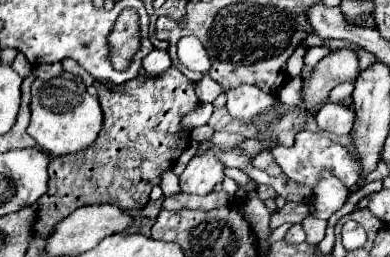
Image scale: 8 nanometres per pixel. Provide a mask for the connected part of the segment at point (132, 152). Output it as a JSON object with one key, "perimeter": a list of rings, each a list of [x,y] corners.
{"perimeter":[[[170,66],[160,76],[136,76],[124,84],[112,84],[108,80],[94,80],[98,88],[98,100],[104,110],[102,130],[92,146],[80,150],[78,154],[66,154],[60,158],[52,158],[48,166],[50,182],[48,192],[40,198],[36,206],[36,222],[32,226],[34,236],[46,238],[52,228],[72,214],[76,208],[90,204],[114,204],[120,210],[142,210],[148,204],[150,190],[160,184],[164,172],[168,172],[180,154],[190,146],[190,132],[182,126],[182,118],[200,106],[200,100],[194,92],[194,84],[176,68]]]}

